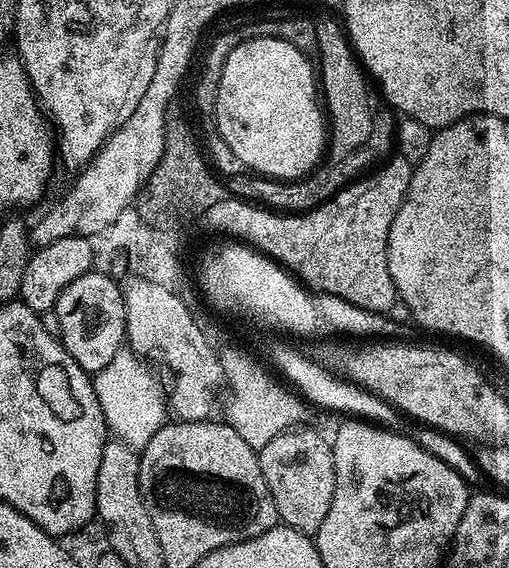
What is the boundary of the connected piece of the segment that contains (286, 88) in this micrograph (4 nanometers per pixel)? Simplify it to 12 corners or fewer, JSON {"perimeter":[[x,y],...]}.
{"perimeter":[[292,42],[226,56],[214,122],[251,173],[326,150],[317,71]]}

